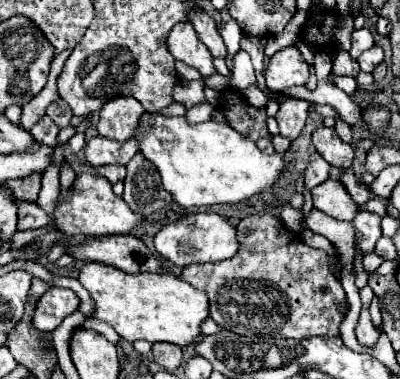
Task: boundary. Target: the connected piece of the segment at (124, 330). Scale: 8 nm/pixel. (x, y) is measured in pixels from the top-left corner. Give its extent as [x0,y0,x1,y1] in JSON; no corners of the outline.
[78,261,208,347]

